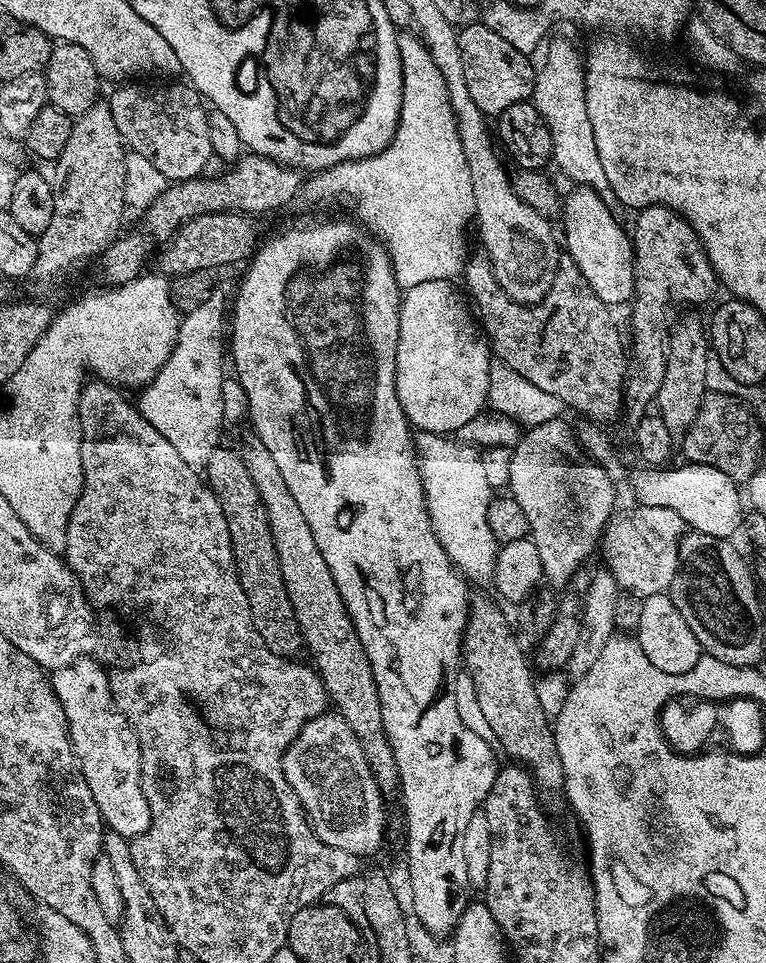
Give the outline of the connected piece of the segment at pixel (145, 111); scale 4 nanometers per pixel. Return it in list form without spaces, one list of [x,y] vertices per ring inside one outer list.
[[[126,82],[122,85],[119,85],[111,98],[108,98],[108,105],[111,110],[111,117],[114,118],[114,124],[118,127],[118,132],[122,139],[124,140],[125,145],[138,154],[146,157],[150,160],[150,163],[157,168],[159,172],[162,173],[162,176],[166,178],[169,183],[180,183],[184,180],[197,179],[203,172],[201,172],[210,162],[210,158],[213,159],[213,147],[210,141],[210,130],[209,130],[209,120],[208,112],[205,108],[205,105],[202,103],[202,97],[196,89],[184,82],[181,84],[170,84],[174,82],[166,82],[164,86],[156,86],[149,90],[148,87],[140,85],[140,82]]]

